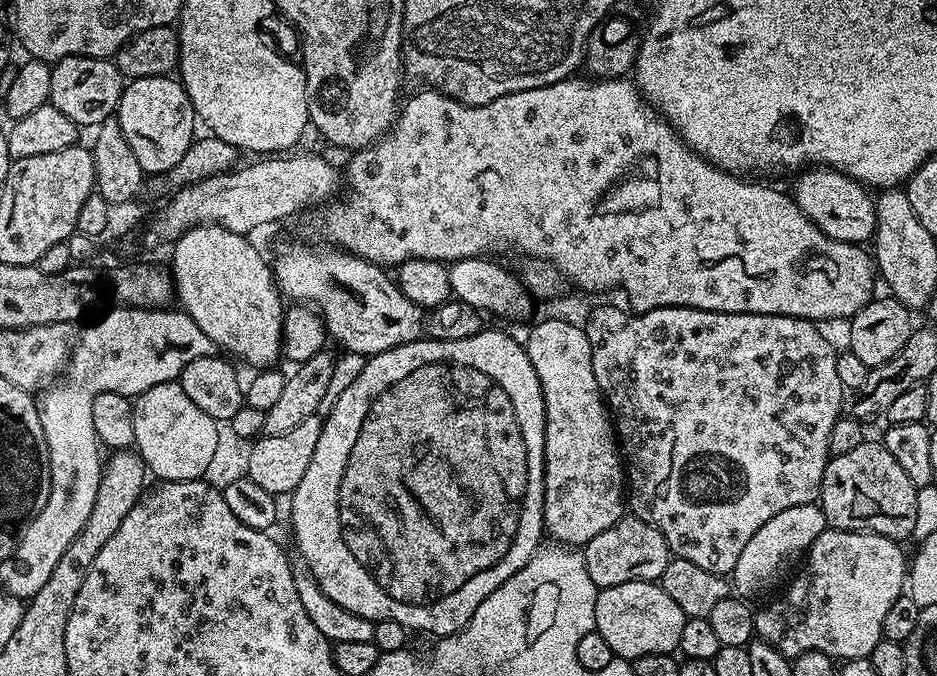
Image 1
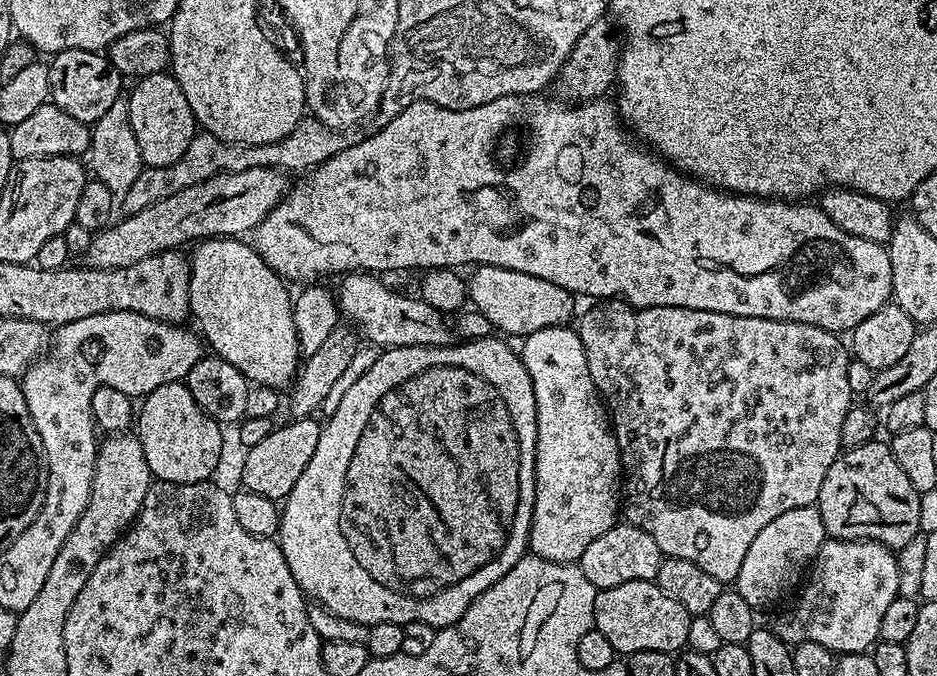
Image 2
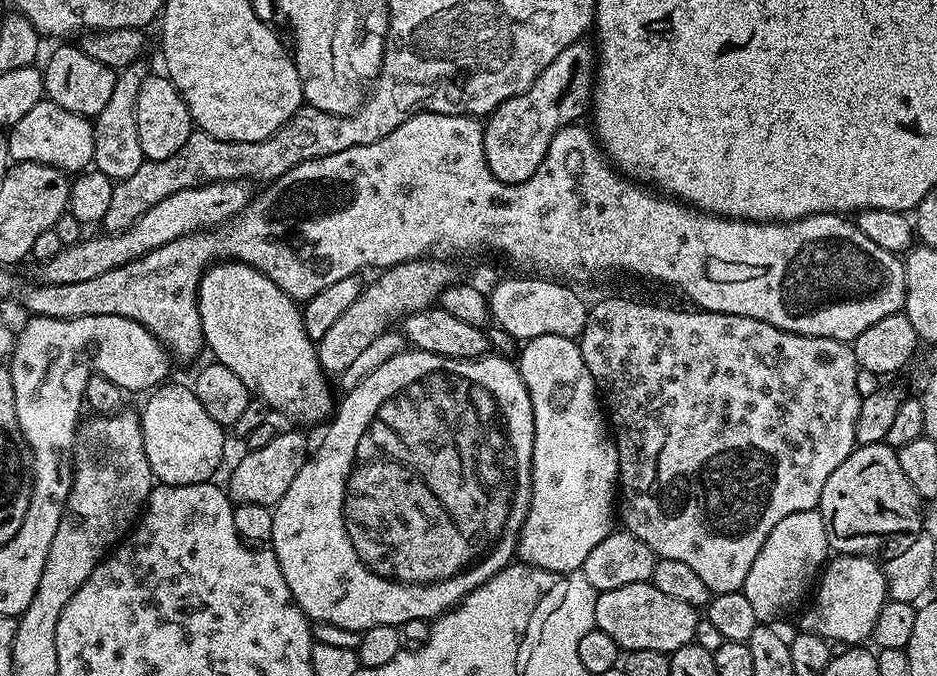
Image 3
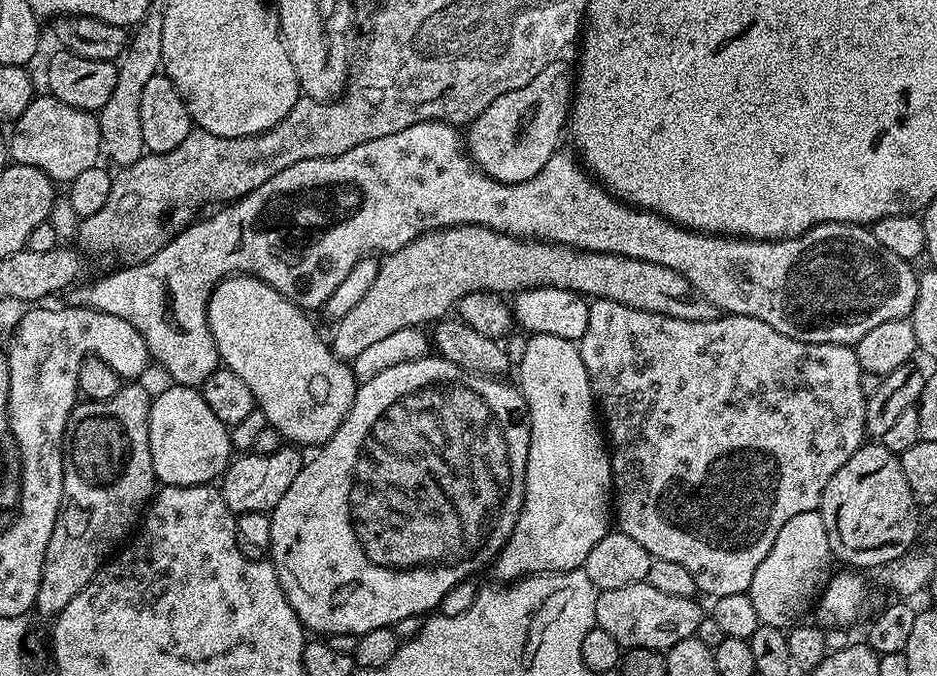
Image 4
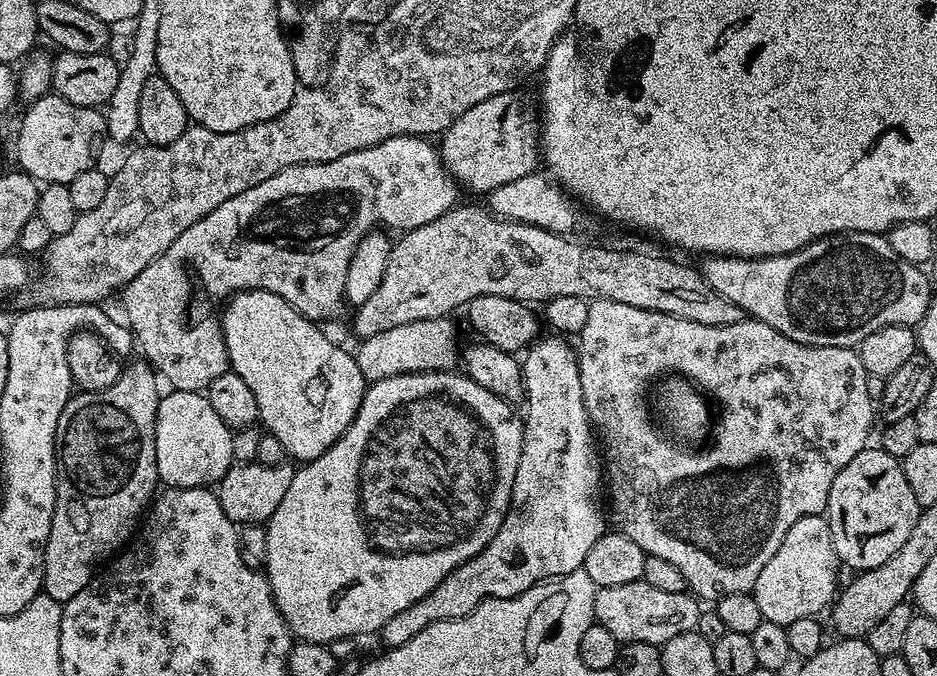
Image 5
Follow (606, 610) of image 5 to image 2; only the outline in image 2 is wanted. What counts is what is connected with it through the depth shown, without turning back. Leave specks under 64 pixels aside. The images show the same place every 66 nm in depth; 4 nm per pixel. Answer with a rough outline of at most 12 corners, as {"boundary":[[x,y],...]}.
{"boundary":[[650,580],[597,591],[618,654],[679,653],[692,615]]}

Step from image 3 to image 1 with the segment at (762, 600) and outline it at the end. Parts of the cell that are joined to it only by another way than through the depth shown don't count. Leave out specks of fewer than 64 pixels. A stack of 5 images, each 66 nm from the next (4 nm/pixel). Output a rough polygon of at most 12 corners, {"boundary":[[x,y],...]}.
{"boundary":[[819,503],[774,514],[730,574],[735,595],[770,591],[828,519]]}

